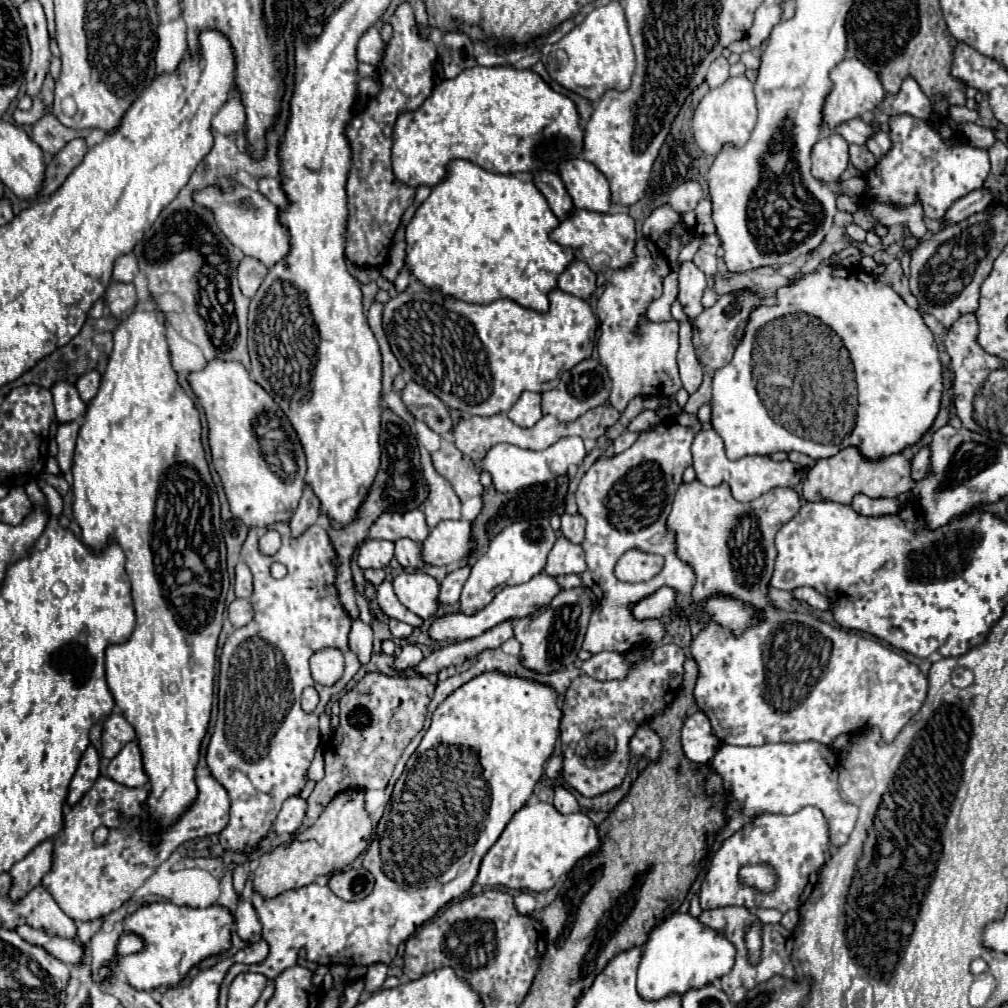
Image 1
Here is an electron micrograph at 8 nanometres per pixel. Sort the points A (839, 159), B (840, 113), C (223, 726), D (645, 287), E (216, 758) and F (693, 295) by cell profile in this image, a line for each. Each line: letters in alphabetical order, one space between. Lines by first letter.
A
B
C E
D
F

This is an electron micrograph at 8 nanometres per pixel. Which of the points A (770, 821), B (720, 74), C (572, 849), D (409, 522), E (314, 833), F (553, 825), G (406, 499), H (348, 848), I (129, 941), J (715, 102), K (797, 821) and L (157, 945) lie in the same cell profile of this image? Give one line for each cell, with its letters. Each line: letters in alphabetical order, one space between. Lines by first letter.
A K
B
C F
D
E H
G
I
J
L

